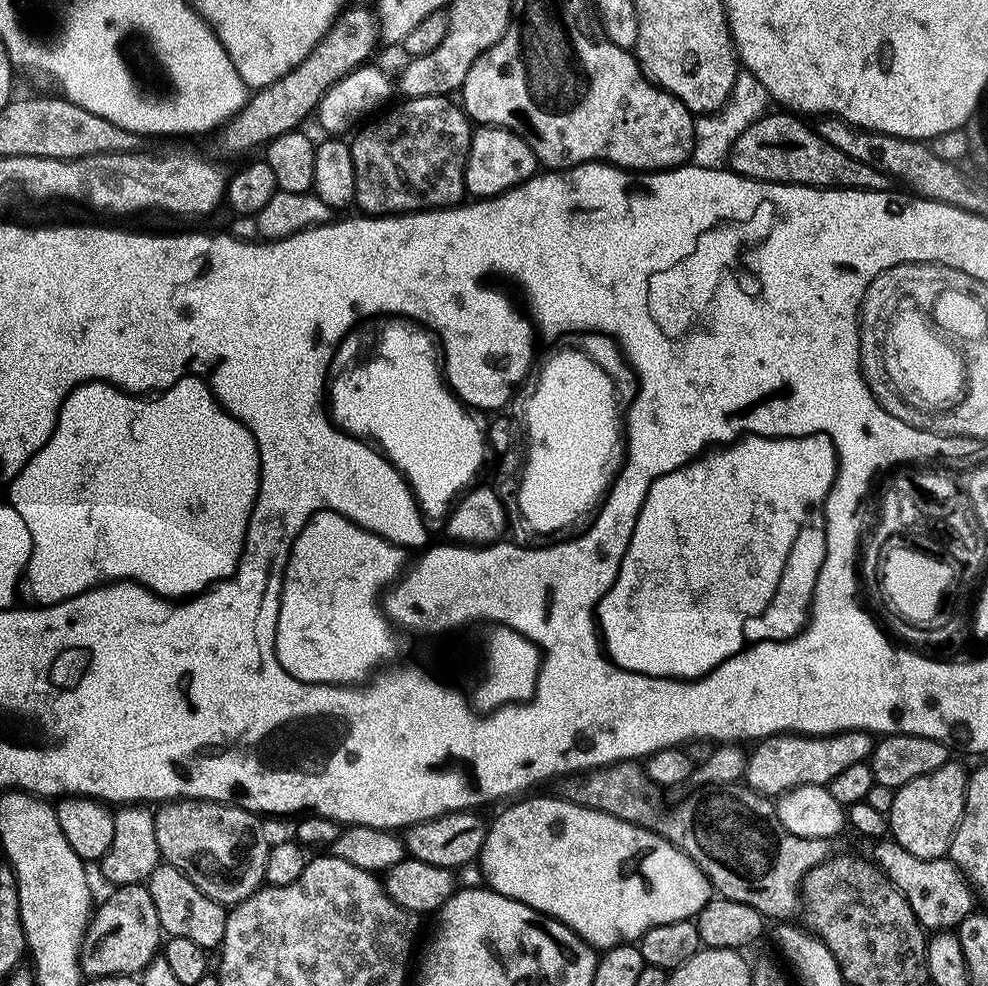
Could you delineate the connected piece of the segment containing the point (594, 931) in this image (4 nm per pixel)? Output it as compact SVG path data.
M555 794L531 796L529 795L527 798L520 798L515 802L509 803L507 805L509 808L496 821L491 821L488 824L486 842L480 851L478 865L480 864L485 878L488 879L485 880L487 887L491 888L493 892L502 894L506 898L514 898L518 902L530 906L535 912L542 912L546 916L552 916L570 930L577 932L582 940L597 950L639 941L640 936L646 934L646 930L650 930L654 926L662 926L666 922L691 920L713 898L712 885L709 884L706 874L702 874L702 870L698 865L684 852L675 848L665 836L661 836L659 831L653 830L648 826L631 824L622 818L614 818L610 814L602 814L602 810L590 810L586 806L578 806L569 800L560 799Z

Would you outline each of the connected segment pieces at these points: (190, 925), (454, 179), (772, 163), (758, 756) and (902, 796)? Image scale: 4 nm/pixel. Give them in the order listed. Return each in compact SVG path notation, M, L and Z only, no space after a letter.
M161 862L148 875L146 883L150 898L154 898L154 910L158 910L160 927L168 936L186 938L209 950L219 949L226 934L226 918L229 913L225 905L202 894L202 890L198 890L198 886L194 886L194 882L190 882L190 878L186 878L182 870L167 862Z
M446 96L401 99L397 108L389 107L381 120L373 119L368 122L373 124L365 123L359 129L361 132L351 137L356 191L354 204L360 207L357 209L363 215L394 216L402 212L423 212L425 208L451 208L465 199L464 171L468 165L474 124L464 113L463 107L454 101Z
M787 110L769 111L757 118L748 129L743 130L734 141L732 150L728 155L727 163L731 171L751 180L765 180L775 184L801 184L811 188L865 188L871 192L887 192L890 188L890 178L874 166L866 162L858 162L858 158L850 158L850 154L842 154L838 146L830 146L826 138L816 133L815 127L803 124L799 115Z
M835 732L833 736L802 736L799 734L765 736L753 747L756 748L753 752L747 753L742 780L747 787L769 798L777 798L796 787L826 786L830 778L837 776L841 770L846 770L855 764L865 763L872 753L873 745L873 737L866 732Z
M949 762L932 773L906 782L892 793L892 805L886 814L891 839L918 858L938 858L947 853L952 836L964 813L968 772L960 764Z

